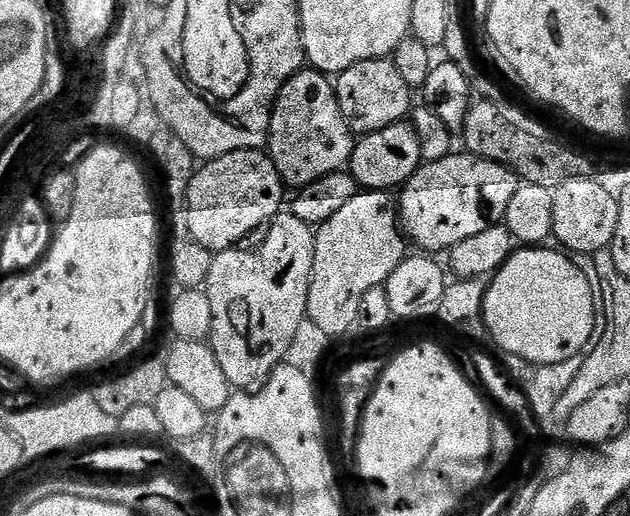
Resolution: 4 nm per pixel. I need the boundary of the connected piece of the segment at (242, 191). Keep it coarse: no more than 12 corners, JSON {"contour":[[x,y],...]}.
{"contour":[[270,153],[204,161],[185,201],[190,241],[238,247],[284,209]]}

